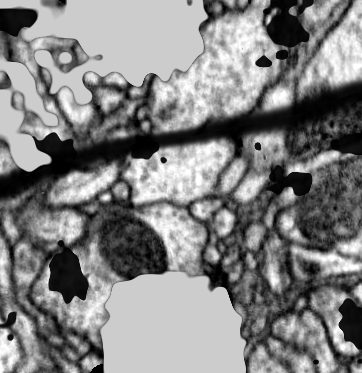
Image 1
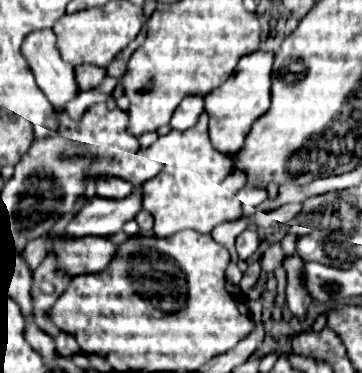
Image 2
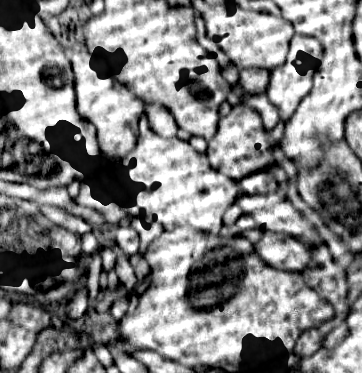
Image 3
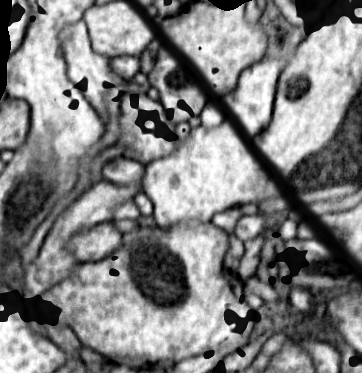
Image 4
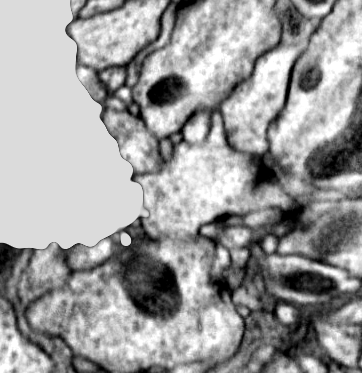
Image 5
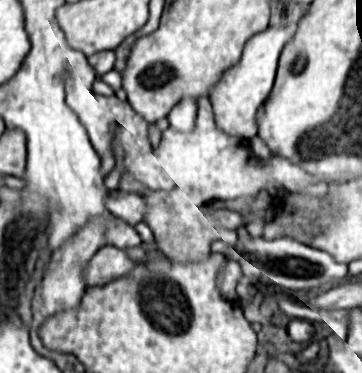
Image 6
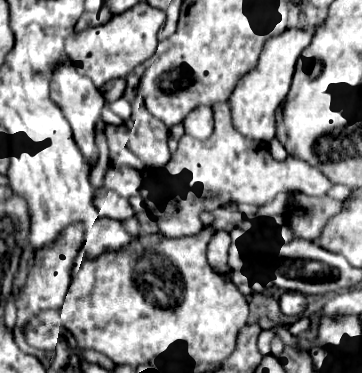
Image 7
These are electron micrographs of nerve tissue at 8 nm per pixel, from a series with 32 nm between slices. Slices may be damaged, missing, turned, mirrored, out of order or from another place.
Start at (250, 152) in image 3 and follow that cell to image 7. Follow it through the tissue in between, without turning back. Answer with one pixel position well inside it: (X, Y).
(144, 135)

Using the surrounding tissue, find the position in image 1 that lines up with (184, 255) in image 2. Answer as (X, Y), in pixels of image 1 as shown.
(161, 227)

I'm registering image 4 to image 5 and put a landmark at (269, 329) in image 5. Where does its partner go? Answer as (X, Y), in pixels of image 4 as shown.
(282, 319)

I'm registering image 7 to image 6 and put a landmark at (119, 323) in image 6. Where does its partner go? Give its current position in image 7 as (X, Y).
(111, 295)

